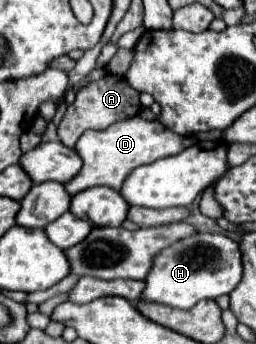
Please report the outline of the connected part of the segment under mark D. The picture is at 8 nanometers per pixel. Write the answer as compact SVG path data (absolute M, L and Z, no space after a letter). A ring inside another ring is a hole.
M137 115L131 119L125 119L125 121L119 121L105 131L87 131L79 137L79 141L75 145L77 153L83 159L83 167L77 173L77 177L73 177L65 185L65 189L71 195L77 195L79 191L95 187L95 185L107 185L107 187L113 187L119 191L123 181L135 167L161 159L165 155L177 155L195 143L197 143L195 137L181 137L181 135L173 133L171 129L165 129L165 125L161 125L157 119L147 121Z

